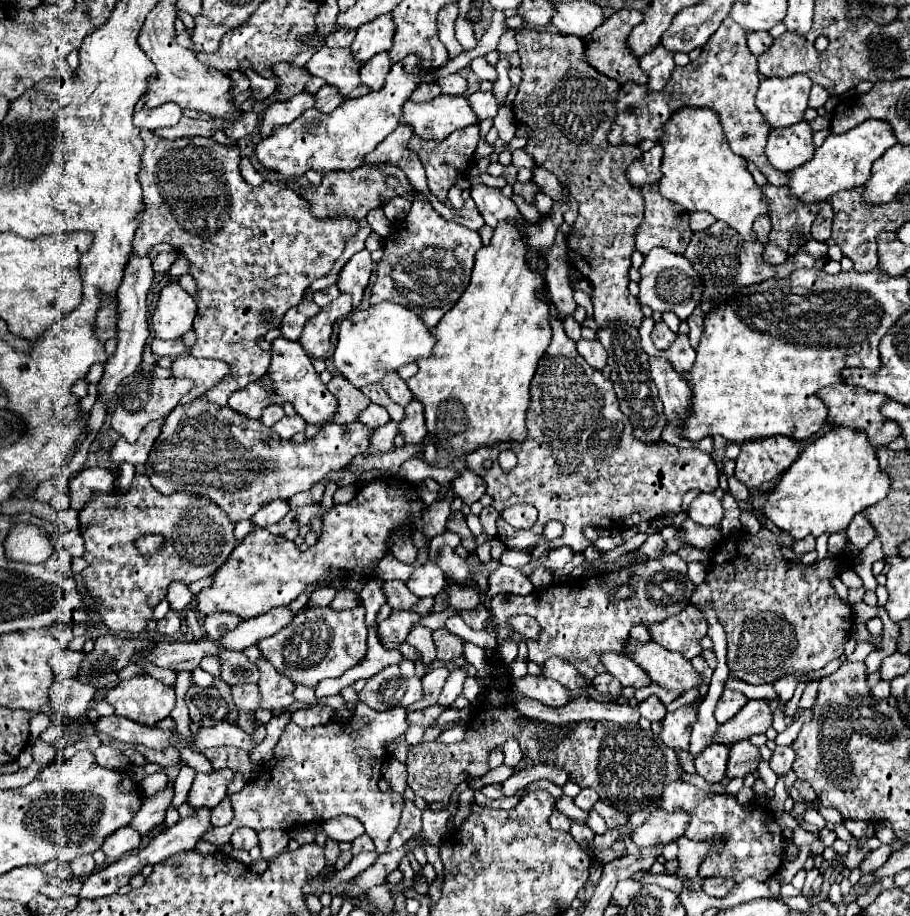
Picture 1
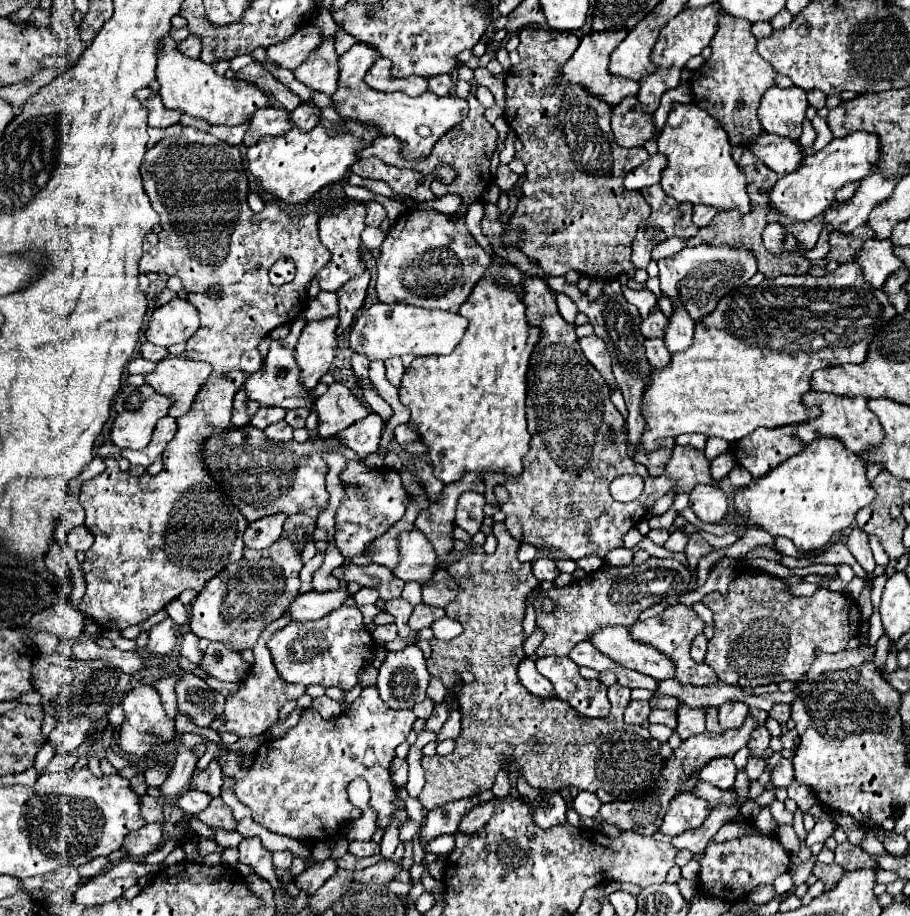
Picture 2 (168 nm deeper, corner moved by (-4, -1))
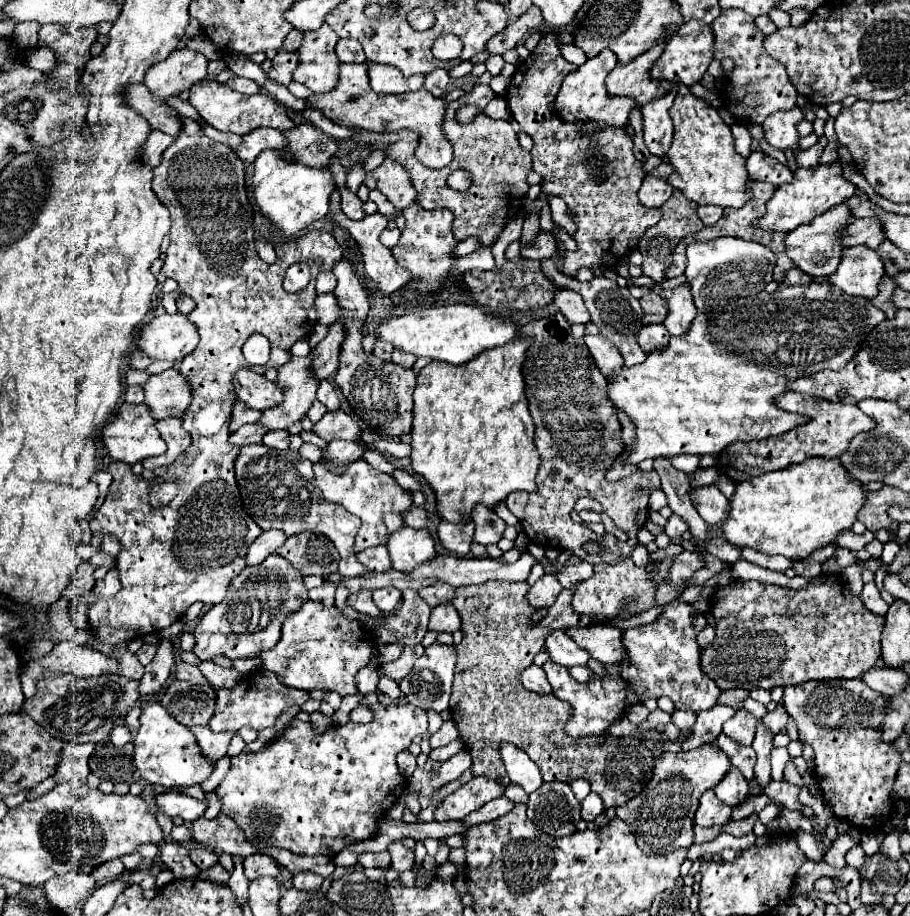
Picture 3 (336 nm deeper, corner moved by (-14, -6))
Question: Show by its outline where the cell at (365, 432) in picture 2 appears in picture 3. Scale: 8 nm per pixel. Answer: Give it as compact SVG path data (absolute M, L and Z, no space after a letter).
M359 439L359 441L331 441L329 447L323 451L323 459L331 461L333 465L347 465L349 461L361 459L369 447Z

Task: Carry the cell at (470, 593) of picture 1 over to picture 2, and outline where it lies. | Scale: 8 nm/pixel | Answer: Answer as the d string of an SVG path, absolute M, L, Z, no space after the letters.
M439 568L433 578L423 586L423 602L429 606L445 608L445 604L449 604L453 596L457 596L457 582L449 576L445 568Z

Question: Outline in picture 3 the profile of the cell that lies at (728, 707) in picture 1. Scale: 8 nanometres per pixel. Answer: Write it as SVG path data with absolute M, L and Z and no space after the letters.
M739 709L735 713L735 717L731 717L723 725L723 733L729 735L731 739L735 739L741 745L751 745L753 743L755 729L757 729L757 719L751 713L747 713L745 709Z

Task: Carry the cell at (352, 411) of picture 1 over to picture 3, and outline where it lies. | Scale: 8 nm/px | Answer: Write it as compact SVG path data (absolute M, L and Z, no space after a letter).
M327 411L319 423L315 423L313 433L317 433L325 441L335 441L335 439L359 439L361 429L357 423L343 411Z

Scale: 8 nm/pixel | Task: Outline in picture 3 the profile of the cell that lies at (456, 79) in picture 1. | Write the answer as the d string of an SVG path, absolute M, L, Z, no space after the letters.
M435 69L431 73L425 75L425 89L435 95L435 97L443 97L447 93L447 85L449 85L449 73L445 69Z

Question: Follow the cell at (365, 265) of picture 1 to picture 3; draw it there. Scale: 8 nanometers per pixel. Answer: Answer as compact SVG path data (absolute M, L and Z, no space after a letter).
M341 319L329 327L327 337L315 347L317 353L313 359L313 373L317 379L327 379L331 373L339 369L339 353L345 337L347 337L347 325L343 325Z

